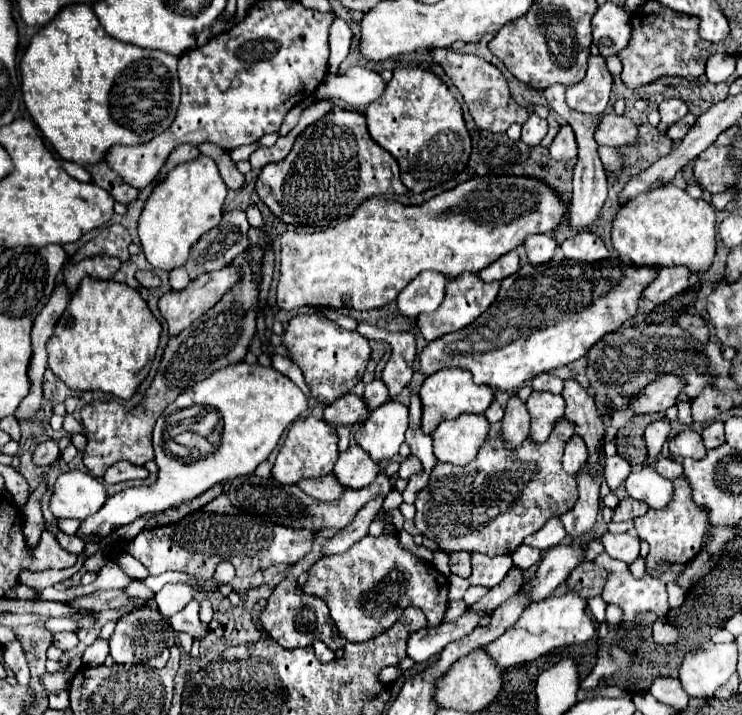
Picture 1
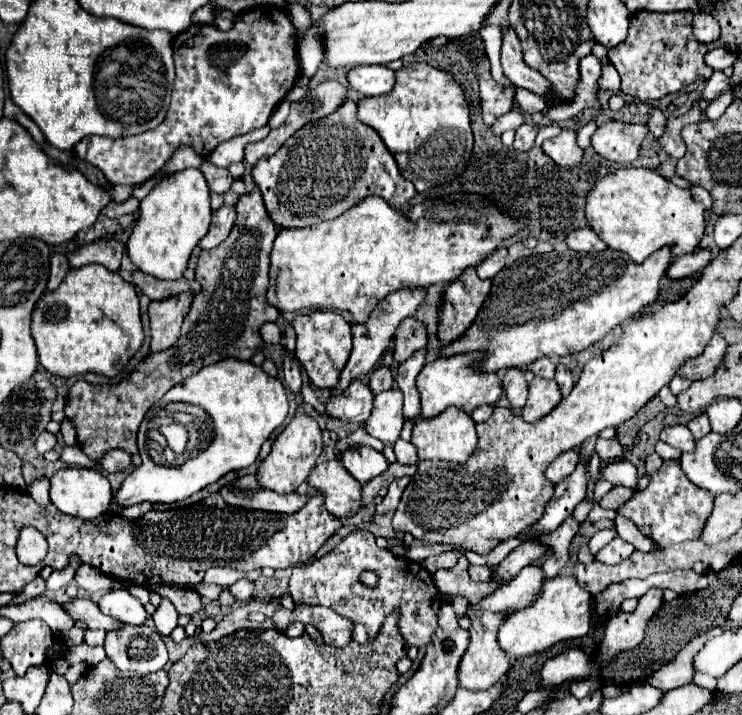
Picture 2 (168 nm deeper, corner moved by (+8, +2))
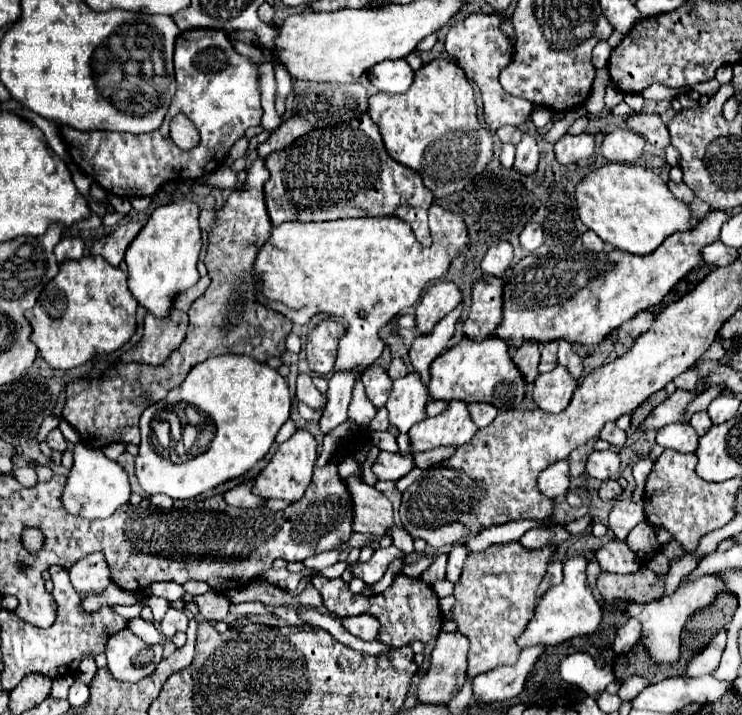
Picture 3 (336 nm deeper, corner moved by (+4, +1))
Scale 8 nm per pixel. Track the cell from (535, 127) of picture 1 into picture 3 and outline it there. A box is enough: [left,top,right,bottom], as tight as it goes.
[514,133,538,175]

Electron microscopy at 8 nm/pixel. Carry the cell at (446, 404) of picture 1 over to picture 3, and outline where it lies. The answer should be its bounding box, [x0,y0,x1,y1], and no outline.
[430,339,524,409]

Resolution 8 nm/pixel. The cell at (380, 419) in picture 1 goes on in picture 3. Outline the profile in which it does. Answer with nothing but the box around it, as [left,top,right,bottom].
[386,373,430,433]

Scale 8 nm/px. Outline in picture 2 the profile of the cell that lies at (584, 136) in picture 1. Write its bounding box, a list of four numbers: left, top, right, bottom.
[502,26,560,104]

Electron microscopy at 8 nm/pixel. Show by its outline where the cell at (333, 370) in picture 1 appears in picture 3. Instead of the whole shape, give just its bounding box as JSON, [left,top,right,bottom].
[306,319,346,377]

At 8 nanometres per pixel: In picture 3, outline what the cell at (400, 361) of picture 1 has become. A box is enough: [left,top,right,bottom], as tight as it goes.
[416,283,460,335]

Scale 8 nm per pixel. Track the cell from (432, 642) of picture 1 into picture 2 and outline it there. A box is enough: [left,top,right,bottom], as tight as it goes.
[476,564,544,614]

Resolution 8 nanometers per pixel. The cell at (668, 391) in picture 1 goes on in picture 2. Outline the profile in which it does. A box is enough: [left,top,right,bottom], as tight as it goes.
[678,334,726,380]

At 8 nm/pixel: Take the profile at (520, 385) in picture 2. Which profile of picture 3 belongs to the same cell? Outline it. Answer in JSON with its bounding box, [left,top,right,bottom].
[510,345,540,385]

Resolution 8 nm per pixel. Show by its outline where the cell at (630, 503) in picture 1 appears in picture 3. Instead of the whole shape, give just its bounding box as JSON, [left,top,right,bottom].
[598,479,624,501]

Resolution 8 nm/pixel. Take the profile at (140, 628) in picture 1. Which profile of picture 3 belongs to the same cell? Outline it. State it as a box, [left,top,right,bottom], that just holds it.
[106,629,162,681]

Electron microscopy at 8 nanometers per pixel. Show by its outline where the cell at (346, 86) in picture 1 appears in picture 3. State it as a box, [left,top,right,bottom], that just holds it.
[368,61,414,93]

